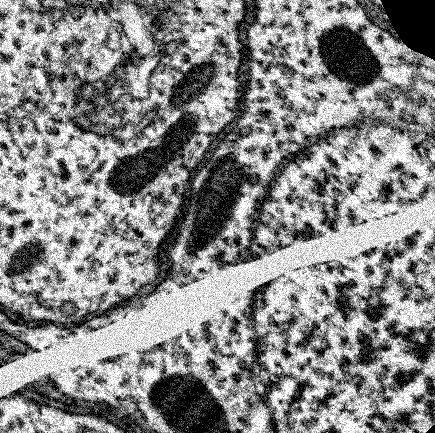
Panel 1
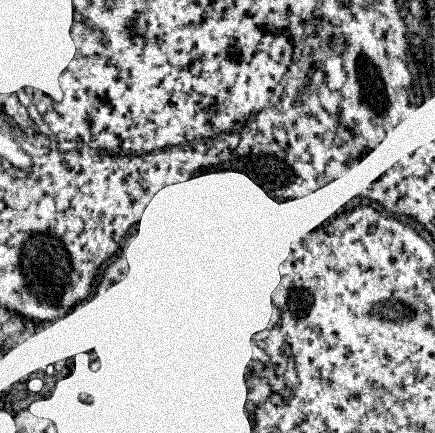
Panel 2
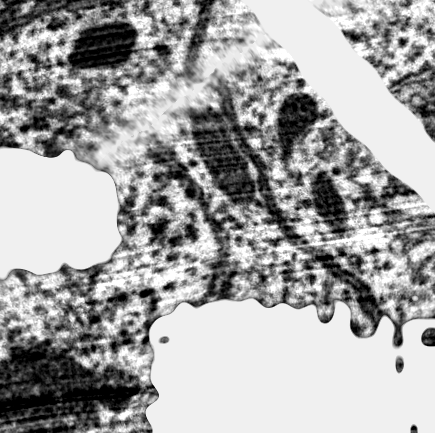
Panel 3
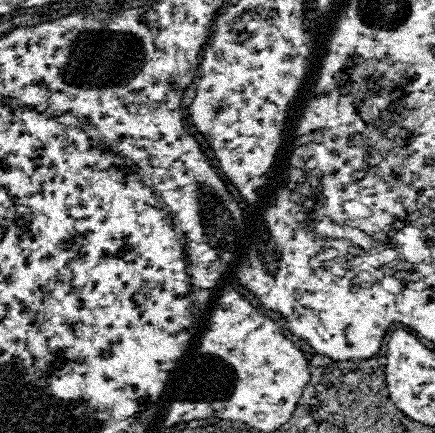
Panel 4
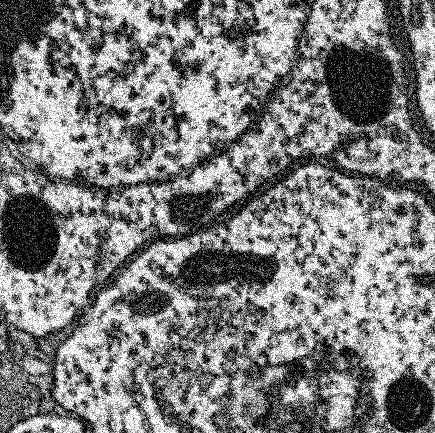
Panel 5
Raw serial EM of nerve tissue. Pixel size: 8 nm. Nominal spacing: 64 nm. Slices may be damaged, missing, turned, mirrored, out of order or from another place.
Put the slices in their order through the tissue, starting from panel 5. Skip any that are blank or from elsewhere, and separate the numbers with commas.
5, 4, 1, 3, 2

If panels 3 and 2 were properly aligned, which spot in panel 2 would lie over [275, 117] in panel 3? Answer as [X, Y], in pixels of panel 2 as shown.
[294, 276]

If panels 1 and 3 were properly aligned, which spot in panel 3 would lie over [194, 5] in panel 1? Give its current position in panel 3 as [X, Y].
[396, 266]

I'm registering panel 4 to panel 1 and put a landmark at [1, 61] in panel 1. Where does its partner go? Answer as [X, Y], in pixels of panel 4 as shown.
[420, 111]

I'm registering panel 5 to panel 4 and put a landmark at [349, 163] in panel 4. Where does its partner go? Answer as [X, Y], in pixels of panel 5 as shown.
[252, 373]

